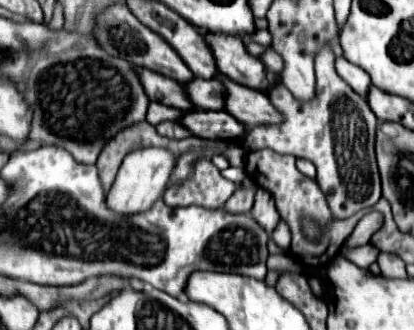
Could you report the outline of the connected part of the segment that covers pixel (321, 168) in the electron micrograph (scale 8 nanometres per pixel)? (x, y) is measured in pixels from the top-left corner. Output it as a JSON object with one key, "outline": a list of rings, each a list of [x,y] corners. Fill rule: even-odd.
{"outline":[[[332,45],[318,49],[314,57],[316,67],[316,97],[308,103],[294,99],[290,91],[276,85],[268,97],[274,107],[286,117],[282,125],[252,127],[244,139],[246,149],[272,149],[282,155],[294,155],[308,159],[316,165],[316,183],[324,191],[334,219],[344,219],[360,209],[376,205],[382,197],[380,175],[374,155],[374,139],[378,119],[364,97],[348,87],[348,83],[336,73],[336,57]]]}

